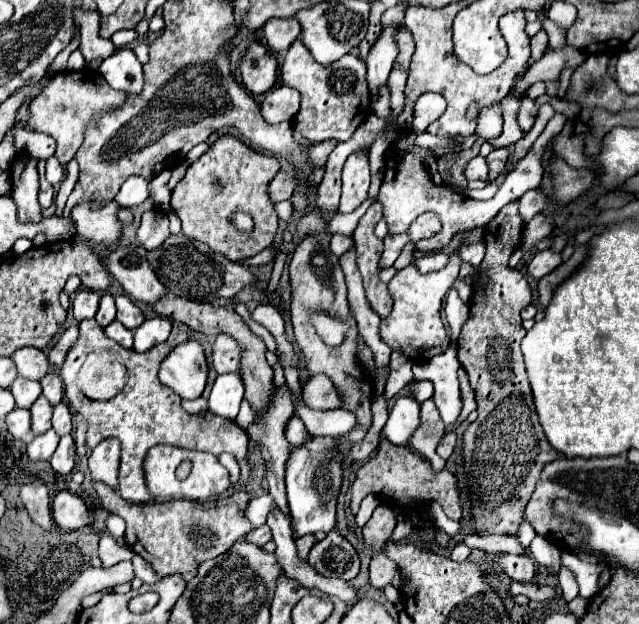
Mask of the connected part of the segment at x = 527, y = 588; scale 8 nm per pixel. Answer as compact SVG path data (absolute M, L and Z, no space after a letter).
M513 582L511 584L511 592L513 594L525 594L529 600L535 602L543 602L555 596L555 590L551 586L537 586L537 584L521 584L521 582Z

